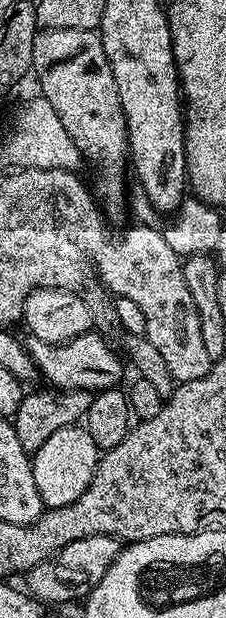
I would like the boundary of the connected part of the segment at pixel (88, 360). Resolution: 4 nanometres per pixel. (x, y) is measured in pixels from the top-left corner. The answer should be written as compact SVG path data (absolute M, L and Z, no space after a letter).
M95 331L83 333L64 344L47 344L32 334L27 334L25 338L25 349L36 365L37 372L53 388L97 393L121 384L122 363L108 347L109 342Z

